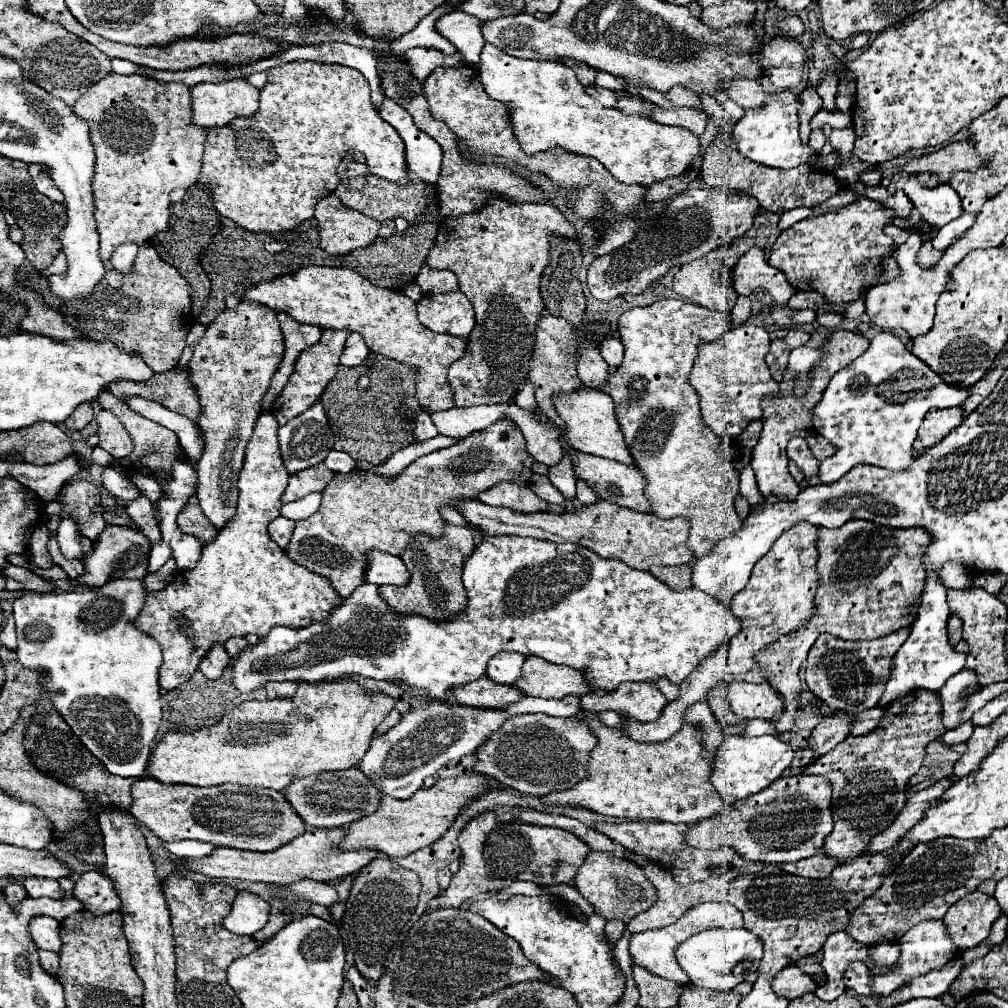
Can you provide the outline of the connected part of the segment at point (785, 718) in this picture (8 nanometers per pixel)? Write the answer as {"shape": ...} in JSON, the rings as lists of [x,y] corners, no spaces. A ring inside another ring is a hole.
{"shape":[[[850,519],[838,529],[818,527],[818,589],[814,597],[814,615],[808,623],[800,625],[792,635],[784,635],[772,645],[756,653],[754,661],[764,671],[766,683],[784,699],[784,711],[778,721],[748,719],[744,737],[782,735],[792,729],[796,711],[800,709],[802,683],[798,677],[800,667],[806,661],[808,649],[822,633],[830,633],[842,639],[878,639],[888,633],[910,627],[916,617],[916,603],[924,587],[924,567],[920,567],[920,555],[928,545],[928,533],[920,529],[892,529],[870,521]]]}

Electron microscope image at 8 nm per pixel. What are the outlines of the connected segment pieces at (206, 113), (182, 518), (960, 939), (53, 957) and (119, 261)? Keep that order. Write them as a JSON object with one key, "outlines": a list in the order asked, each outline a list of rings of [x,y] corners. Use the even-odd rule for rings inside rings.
{"outlines":[[[[246,79],[224,83],[200,83],[192,87],[192,125],[222,127],[236,117],[250,117],[258,111],[258,89]]],[[[192,495],[192,499],[188,501],[188,505],[184,507],[184,511],[180,511],[178,515],[178,527],[182,533],[188,533],[192,537],[196,537],[200,543],[210,543],[216,537],[216,529],[208,529],[208,519],[202,515],[200,505],[196,495]]],[[[972,891],[964,899],[956,901],[944,915],[944,923],[952,935],[956,935],[956,947],[960,951],[976,947],[988,937],[992,923],[1002,915],[994,897],[980,891]]],[[[40,951],[40,963],[48,973],[56,975],[58,967],[60,967],[60,955],[58,953],[48,953],[48,951]]],[[[124,243],[120,245],[114,255],[112,255],[112,265],[120,275],[132,275],[134,273],[134,261],[138,255],[138,245],[134,243]]]]}

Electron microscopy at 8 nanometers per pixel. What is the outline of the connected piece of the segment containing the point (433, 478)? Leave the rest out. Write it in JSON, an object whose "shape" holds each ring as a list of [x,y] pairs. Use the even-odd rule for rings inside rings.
{"shape":[[[500,419],[492,427],[472,433],[452,447],[438,449],[434,453],[416,459],[394,477],[384,477],[374,471],[360,471],[360,469],[354,469],[350,473],[336,473],[332,483],[324,489],[324,499],[320,509],[312,517],[296,523],[286,553],[298,565],[304,565],[314,573],[328,577],[334,589],[342,597],[350,597],[354,589],[364,583],[366,577],[364,567],[368,565],[368,553],[372,549],[400,557],[404,553],[404,547],[408,547],[408,543],[416,535],[432,535],[432,539],[438,539],[444,533],[440,531],[444,527],[432,527],[432,517],[440,507],[450,507],[448,503],[452,503],[452,509],[456,509],[456,501],[470,501],[470,499],[476,501],[478,493],[488,491],[500,481],[528,483],[532,477],[532,463],[534,459],[526,449],[524,435],[514,427],[510,419]]]}

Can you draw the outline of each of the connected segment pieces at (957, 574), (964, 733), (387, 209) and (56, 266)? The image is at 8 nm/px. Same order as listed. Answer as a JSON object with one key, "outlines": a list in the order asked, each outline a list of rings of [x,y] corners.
{"outlines":[[[[950,563],[948,567],[944,567],[944,571],[940,571],[940,581],[948,589],[964,589],[964,587],[972,585],[970,571],[966,567],[960,567],[958,563]]],[[[964,721],[960,727],[950,729],[946,735],[942,735],[940,741],[944,745],[954,745],[954,743],[964,743],[970,735],[972,735],[972,723],[970,721]]],[[[412,173],[408,177],[410,177],[410,185],[406,185],[406,187],[400,187],[396,183],[388,183],[386,179],[380,179],[376,175],[342,179],[334,193],[346,207],[356,209],[356,211],[360,211],[360,213],[364,213],[376,221],[404,217],[408,223],[412,223],[412,219],[420,217],[420,211],[424,211],[424,207],[428,205],[428,199],[432,199],[432,195],[436,191],[432,191],[432,187],[428,187],[428,183],[416,179],[416,175],[412,175]]],[[[60,251],[60,253],[56,255],[54,263],[52,263],[48,269],[44,269],[44,271],[42,271],[42,275],[44,275],[44,277],[48,277],[48,275],[54,275],[54,273],[64,273],[64,271],[66,271],[66,267],[68,267],[66,255],[64,255],[64,251]]]]}

